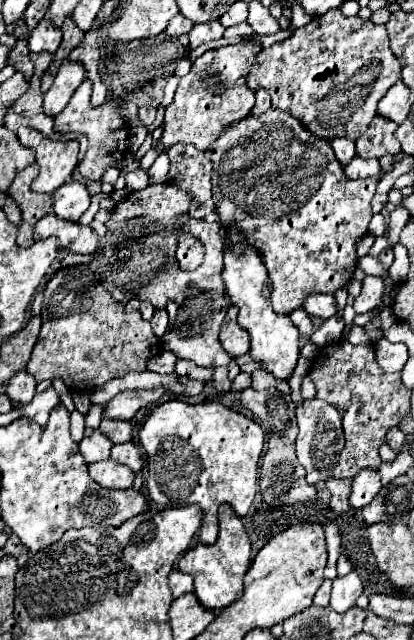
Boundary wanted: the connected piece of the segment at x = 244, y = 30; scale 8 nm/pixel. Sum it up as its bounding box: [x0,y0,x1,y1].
[223,21,254,38]

